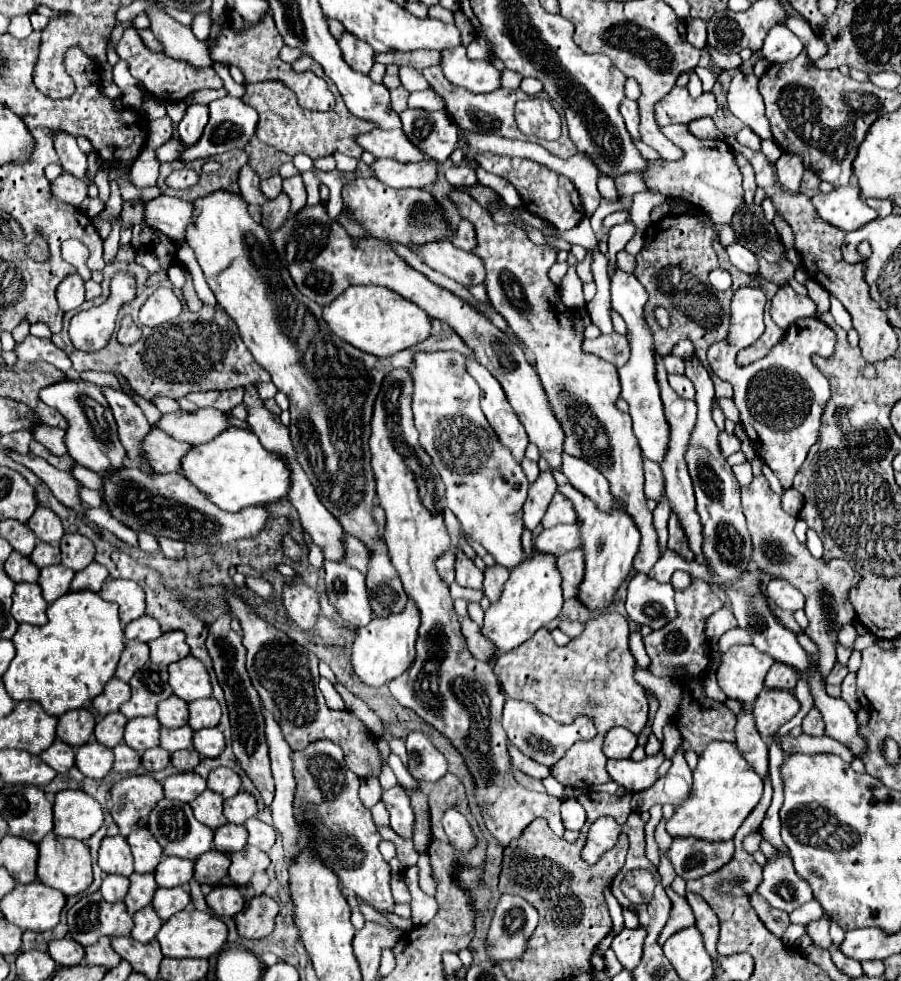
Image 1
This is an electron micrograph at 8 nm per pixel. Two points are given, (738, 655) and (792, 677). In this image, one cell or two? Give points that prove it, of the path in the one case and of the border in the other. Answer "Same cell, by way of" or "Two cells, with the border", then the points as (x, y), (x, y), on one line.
Two cells, with the border (766, 687), (765, 678), (766, 675), (769, 673), (769, 670), (773, 667), (774, 661)

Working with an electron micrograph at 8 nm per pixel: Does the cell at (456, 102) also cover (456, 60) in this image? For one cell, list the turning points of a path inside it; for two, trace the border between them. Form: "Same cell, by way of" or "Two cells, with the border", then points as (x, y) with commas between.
Two cells, with the border (441, 65), (445, 78), (451, 84), (466, 88), (469, 92), (489, 93), (500, 87)

